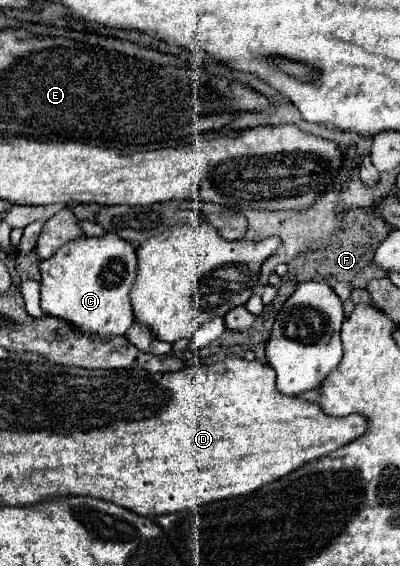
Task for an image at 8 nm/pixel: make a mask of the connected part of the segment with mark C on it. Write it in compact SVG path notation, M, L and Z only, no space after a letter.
M105 233L101 237L81 237L79 241L69 241L53 257L41 259L41 309L51 317L61 317L73 323L77 329L87 333L107 335L125 335L135 315L131 313L131 285L137 273L137 253L131 243L115 237L115 233Z

